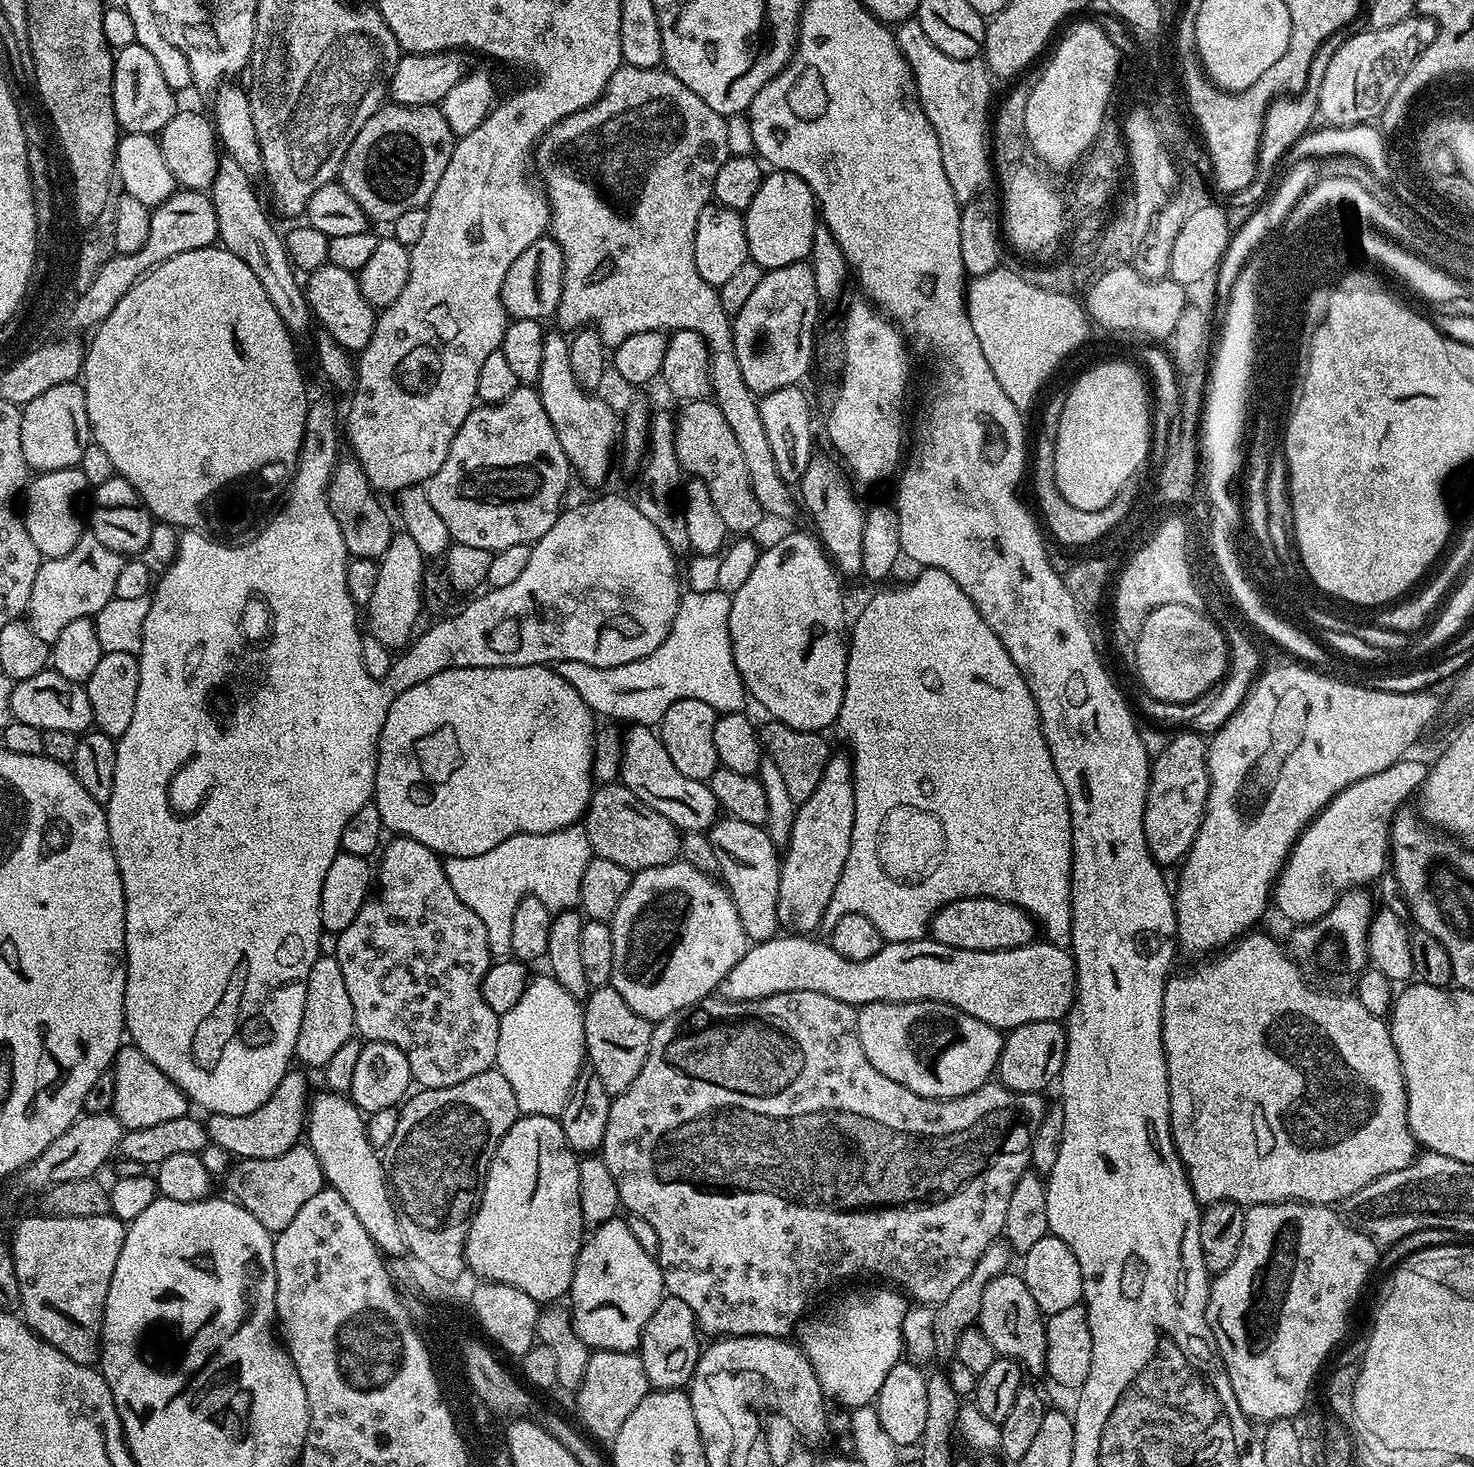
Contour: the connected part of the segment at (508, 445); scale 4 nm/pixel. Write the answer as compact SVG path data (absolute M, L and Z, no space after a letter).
M517 386L510 398L473 408L458 434L454 434L446 462L427 480L426 489L430 504L445 522L455 543L478 546L493 553L506 550L506 546L533 545L541 540L565 507L568 479L573 476L572 466L562 450L562 442L558 442L558 434L554 434L554 426L550 426L550 414L546 414L546 406L542 406L539 391L532 386Z

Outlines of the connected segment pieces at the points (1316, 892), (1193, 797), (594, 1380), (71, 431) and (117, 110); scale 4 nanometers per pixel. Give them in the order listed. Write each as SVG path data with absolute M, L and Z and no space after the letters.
M1405 758L1392 764L1384 772L1370 774L1370 778L1362 778L1346 790L1342 790L1322 811L1311 820L1308 827L1301 832L1296 845L1288 853L1288 861L1276 877L1274 885L1274 908L1277 908L1293 925L1311 924L1322 918L1338 902L1338 898L1351 892L1357 886L1366 886L1375 876L1386 872L1390 860L1390 833L1392 817L1396 809L1405 803L1408 795L1419 793L1428 777L1429 765L1420 760Z
M1187 730L1176 736L1150 764L1144 833L1150 854L1157 864L1179 865L1192 849L1194 838L1202 826L1206 812L1210 778L1208 777L1208 745L1199 731Z
M596 1350L589 1355L586 1362L586 1374L575 1393L576 1412L580 1420L600 1440L611 1442L616 1439L622 1422L630 1418L634 1406L648 1395L650 1385L642 1358L636 1352L619 1352L618 1350Z
M79 383L50 386L29 404L23 405L20 414L22 426L22 458L26 458L33 473L53 472L74 468L82 462L82 454L92 440L92 427L86 414L86 398Z
M134 43L115 53L112 61L112 97L116 123L125 133L159 134L178 110L177 93L166 86L158 61L146 46Z

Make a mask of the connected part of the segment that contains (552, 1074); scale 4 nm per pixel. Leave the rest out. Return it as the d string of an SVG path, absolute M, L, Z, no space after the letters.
M550 974L543 975L535 975L522 998L500 1017L495 1067L513 1087L521 1115L559 1117L586 1062L584 1011L577 997L572 996Z

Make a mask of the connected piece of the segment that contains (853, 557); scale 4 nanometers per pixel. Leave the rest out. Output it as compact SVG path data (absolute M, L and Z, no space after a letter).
M813 455L810 466L806 466L806 474L798 485L798 496L802 501L803 511L805 508L812 515L818 539L824 545L833 565L845 577L859 577L862 566L862 526L866 508L856 501L856 496L852 493L853 485L845 469L831 455L828 456Z

